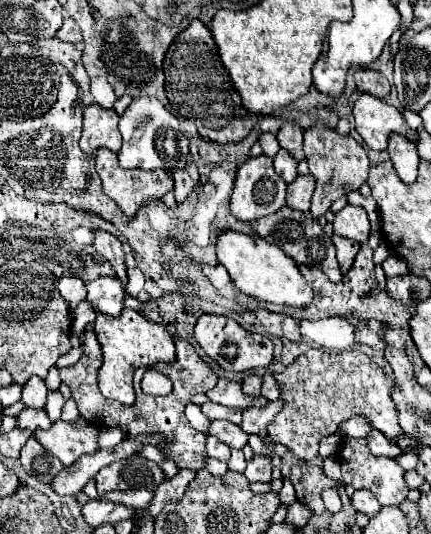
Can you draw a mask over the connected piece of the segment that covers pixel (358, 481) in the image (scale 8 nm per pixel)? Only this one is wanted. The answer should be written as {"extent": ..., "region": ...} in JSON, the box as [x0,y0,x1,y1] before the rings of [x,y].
{"extent":[339,438,409,506],"region":[[[347,438],[343,442],[343,450],[339,454],[339,462],[341,462],[343,484],[353,486],[355,490],[369,490],[369,492],[373,492],[381,506],[399,506],[407,498],[409,488],[407,488],[407,484],[403,480],[405,470],[393,458],[375,458],[367,450],[367,442],[363,442],[363,438],[359,438],[359,440]]]}

